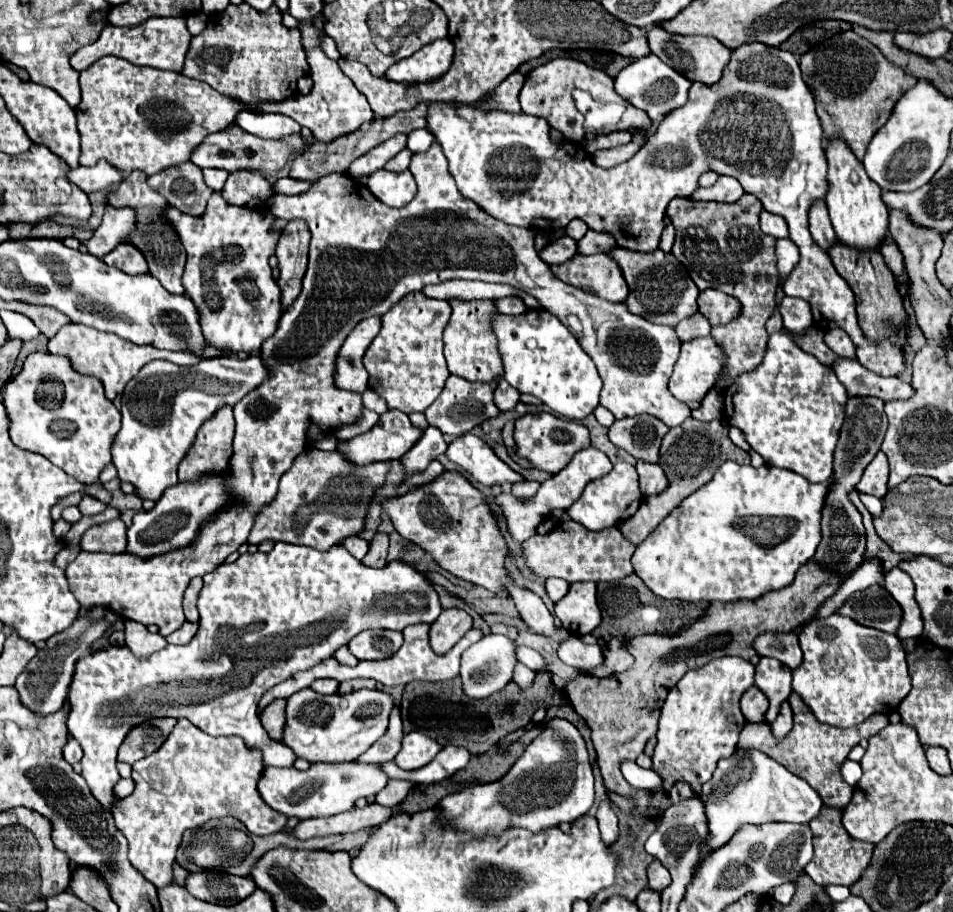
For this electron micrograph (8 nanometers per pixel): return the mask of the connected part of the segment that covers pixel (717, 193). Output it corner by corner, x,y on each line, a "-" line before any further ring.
718,177
716,185
704,189
704,187
698,187
696,193
692,195
692,199
696,201
718,201
718,203
734,203
738,201
740,197
744,195
740,183
732,177

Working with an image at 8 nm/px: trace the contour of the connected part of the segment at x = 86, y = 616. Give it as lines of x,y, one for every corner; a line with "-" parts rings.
82,609
76,617
76,621
66,627
64,631
52,635
44,649
40,649
32,661
28,663
26,671
20,673
20,677
16,679
16,689
18,689
18,695
20,695
20,703
24,703
24,707
28,707
32,713
38,713
38,715
52,715
56,711
60,711
60,707
64,705
66,701
66,695
68,695
68,687
72,683
72,675
74,675
74,665
80,657
84,657
90,647
94,645
94,641
98,641
118,619
120,615
116,615
114,611
106,609
104,611
104,617
96,623
92,621
90,609

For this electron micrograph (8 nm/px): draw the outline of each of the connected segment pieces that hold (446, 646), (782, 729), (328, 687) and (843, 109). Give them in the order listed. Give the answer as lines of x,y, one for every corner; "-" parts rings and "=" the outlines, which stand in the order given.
462,609
442,611
430,625
430,647
436,655
446,655
466,631
472,629
472,617
=
784,701
782,707
780,707
778,717
770,723
770,731
772,731
772,735
774,735
776,739
778,739
778,737
784,739
790,729
792,729
792,709
788,707
788,701
=
316,679
312,685
310,685
316,693
336,693
338,689
338,681
336,679
=
854,31
836,33
814,45
800,55
800,69
804,83
814,95
824,135
846,139
858,159
864,157
872,135
884,125
884,121
888,121
900,95
916,83
914,75
884,59
878,47

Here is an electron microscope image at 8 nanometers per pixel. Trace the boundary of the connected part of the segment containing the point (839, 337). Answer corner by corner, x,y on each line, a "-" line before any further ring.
830,329
824,335
824,343
838,355
838,357
846,357
846,359
856,359
854,353
854,343
848,339
848,335
840,329

